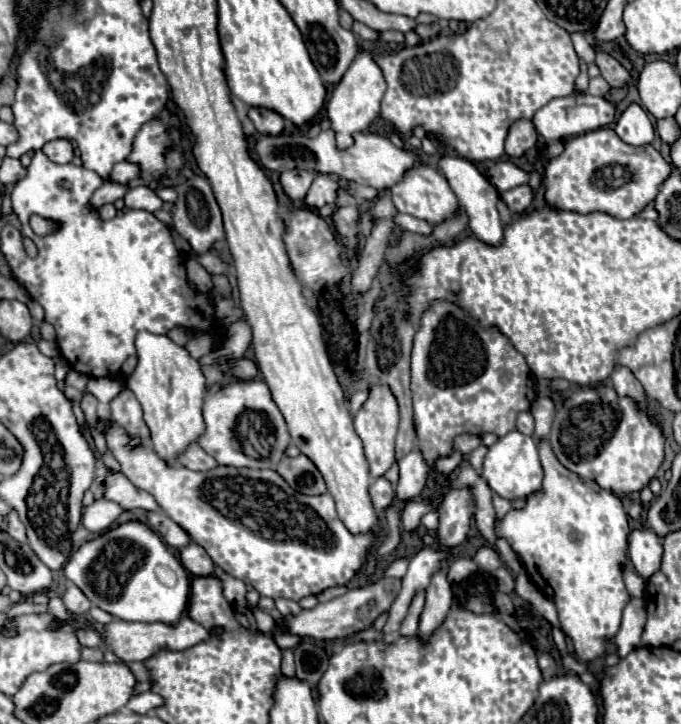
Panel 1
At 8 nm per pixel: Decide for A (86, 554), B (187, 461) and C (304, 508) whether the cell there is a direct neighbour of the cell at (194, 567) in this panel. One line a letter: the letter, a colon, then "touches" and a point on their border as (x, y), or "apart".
A: touches (186, 569)
B: apart
C: touches (205, 550)

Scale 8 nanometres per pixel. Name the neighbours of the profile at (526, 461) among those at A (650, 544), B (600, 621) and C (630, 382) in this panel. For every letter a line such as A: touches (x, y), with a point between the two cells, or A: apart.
A: apart
B: touches (542, 470)
C: apart

